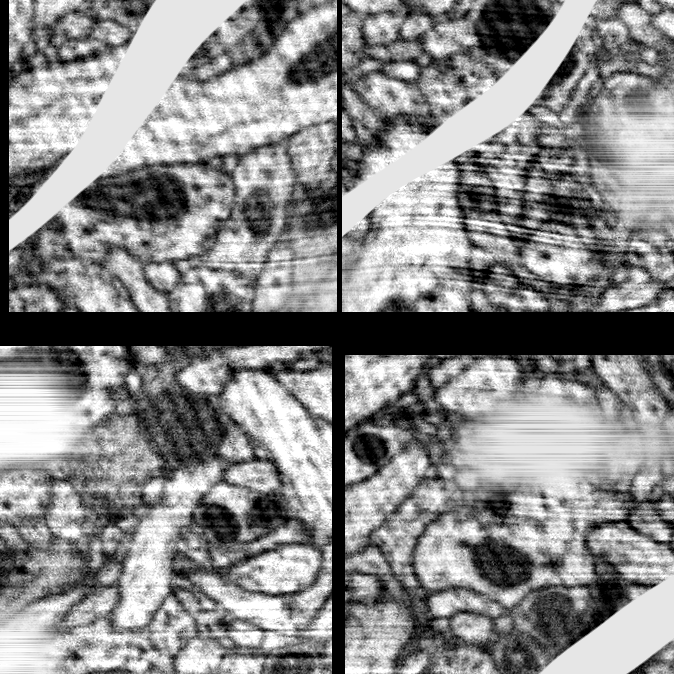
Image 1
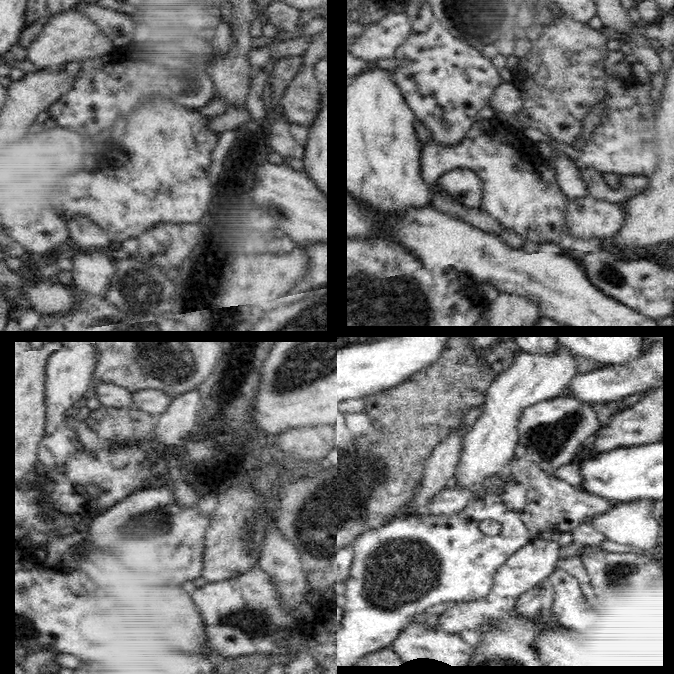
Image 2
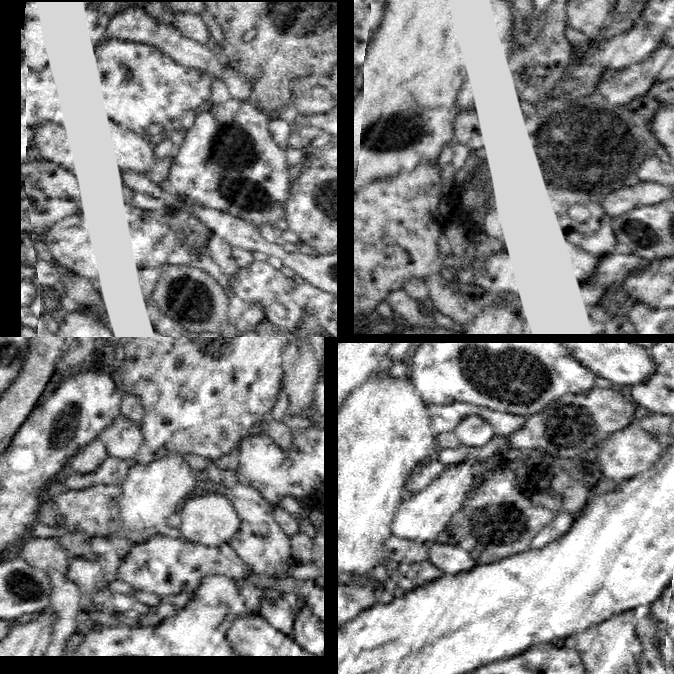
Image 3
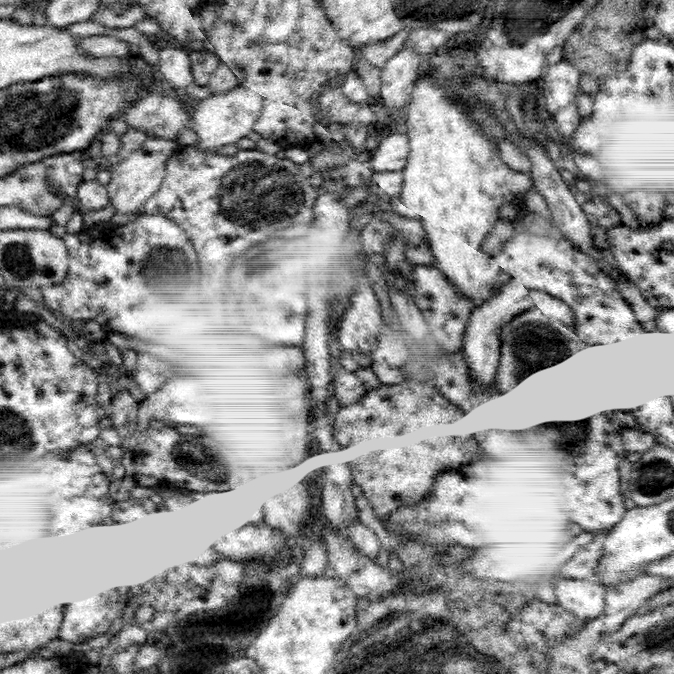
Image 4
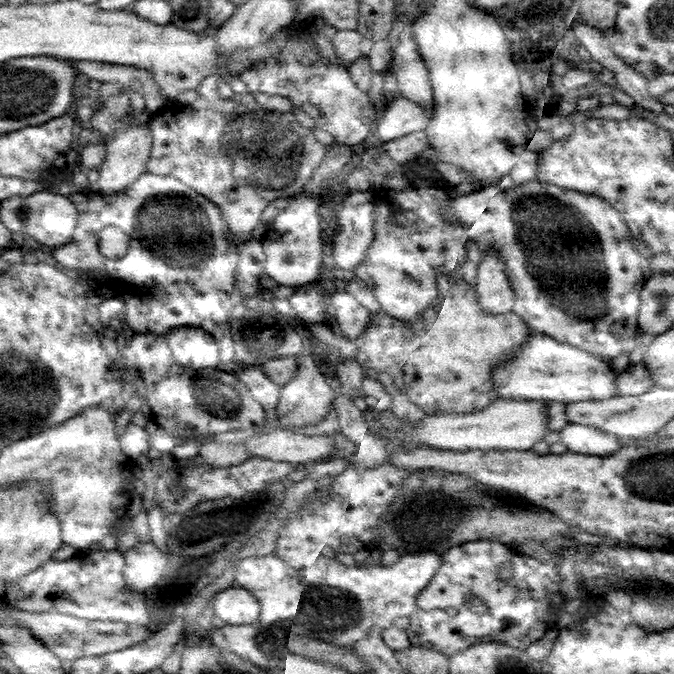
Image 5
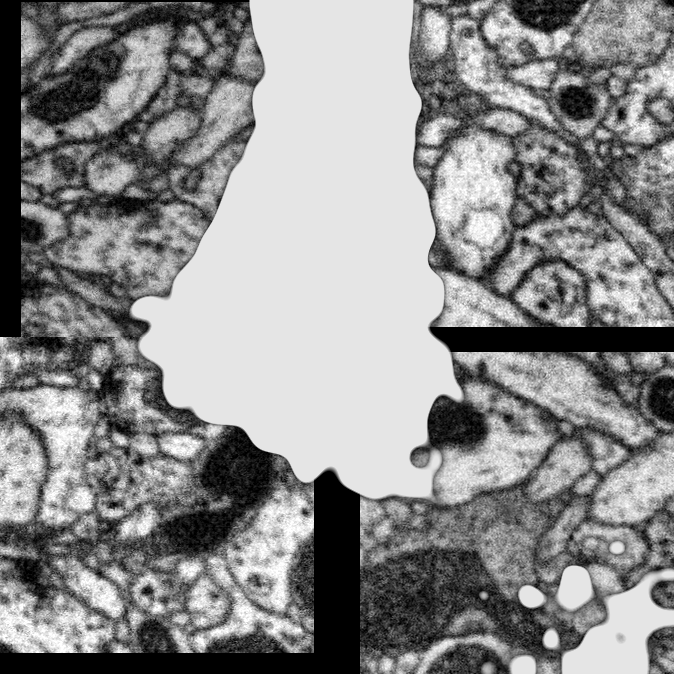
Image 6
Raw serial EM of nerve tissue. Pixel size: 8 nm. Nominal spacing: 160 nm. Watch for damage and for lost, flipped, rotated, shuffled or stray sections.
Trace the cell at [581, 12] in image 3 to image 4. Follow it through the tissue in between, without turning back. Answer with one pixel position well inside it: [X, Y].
[591, 284]

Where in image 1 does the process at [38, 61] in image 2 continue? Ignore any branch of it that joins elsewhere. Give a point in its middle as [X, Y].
[491, 380]

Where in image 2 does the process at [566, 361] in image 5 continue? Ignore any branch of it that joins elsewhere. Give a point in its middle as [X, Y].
[402, 315]

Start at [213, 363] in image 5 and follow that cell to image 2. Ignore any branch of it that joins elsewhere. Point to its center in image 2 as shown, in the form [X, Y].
[92, 272]

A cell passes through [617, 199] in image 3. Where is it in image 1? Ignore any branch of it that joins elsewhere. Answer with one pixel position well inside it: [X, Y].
[258, 475]

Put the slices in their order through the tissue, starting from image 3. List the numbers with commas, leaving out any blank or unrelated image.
3, 1, 2, 6, 4, 5

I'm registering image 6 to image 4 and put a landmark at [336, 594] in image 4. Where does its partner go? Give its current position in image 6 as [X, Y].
[306, 496]

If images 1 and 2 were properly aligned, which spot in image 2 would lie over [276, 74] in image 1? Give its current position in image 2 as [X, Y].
[254, 385]

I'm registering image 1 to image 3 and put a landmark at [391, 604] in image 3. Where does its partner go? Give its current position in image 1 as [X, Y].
[32, 71]

